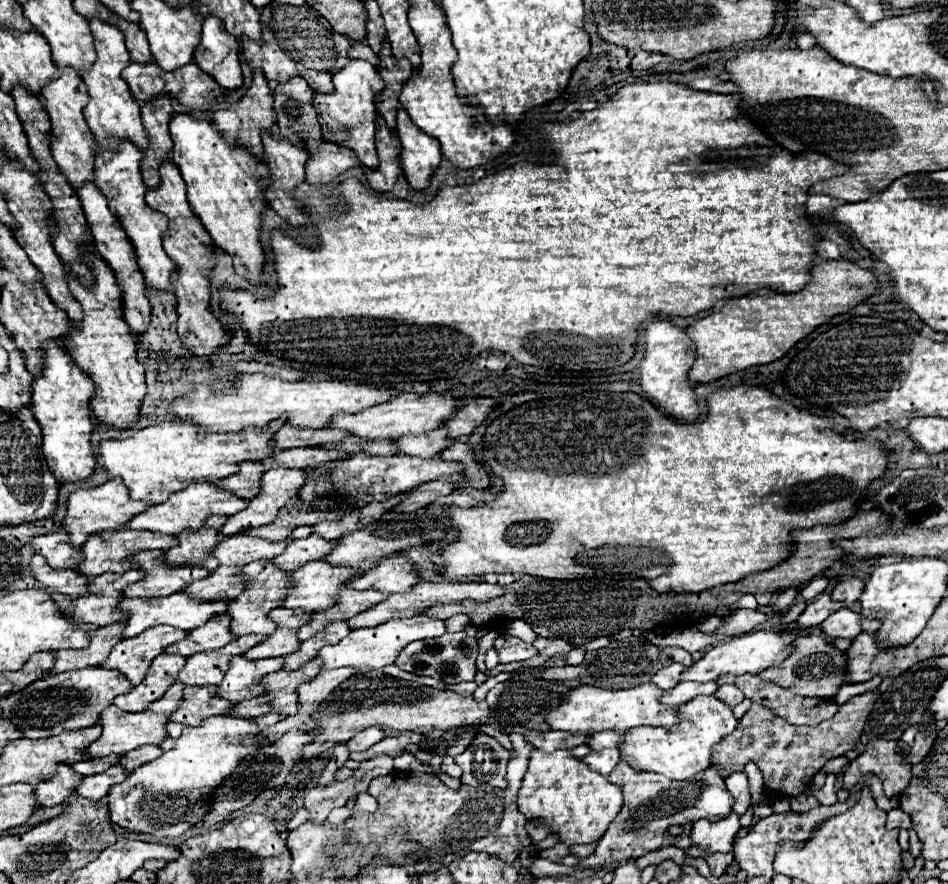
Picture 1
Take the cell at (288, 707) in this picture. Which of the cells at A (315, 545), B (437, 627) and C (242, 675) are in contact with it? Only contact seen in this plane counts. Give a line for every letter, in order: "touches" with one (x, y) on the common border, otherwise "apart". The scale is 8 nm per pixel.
A: apart
B: touches (321, 661)
C: touches (264, 677)

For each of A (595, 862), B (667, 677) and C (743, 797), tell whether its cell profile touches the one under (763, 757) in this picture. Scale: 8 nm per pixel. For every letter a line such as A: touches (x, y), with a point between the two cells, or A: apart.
A: touches (718, 771)
B: apart
C: touches (733, 772)

